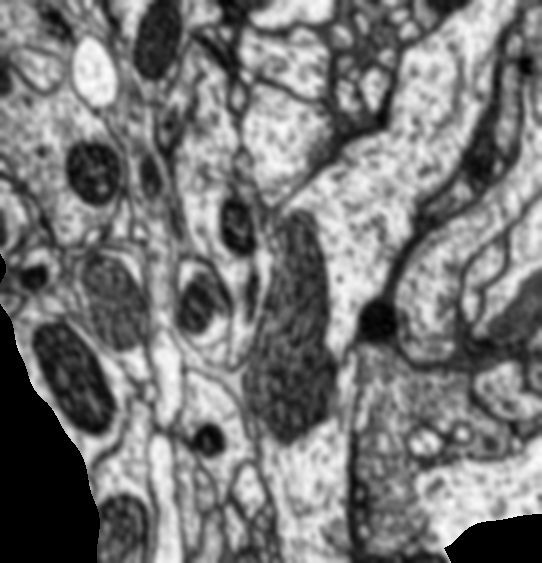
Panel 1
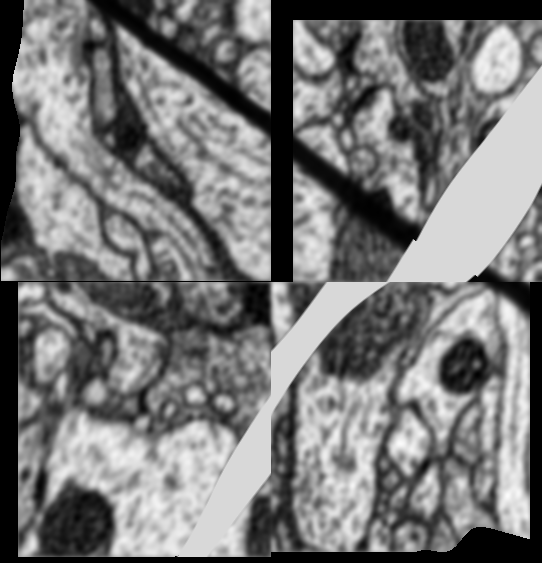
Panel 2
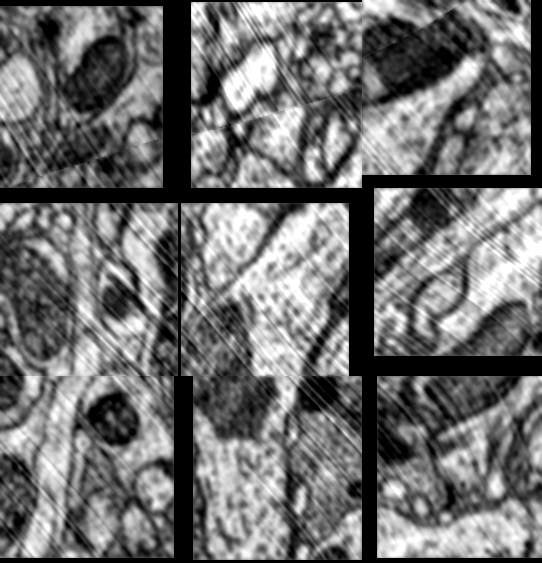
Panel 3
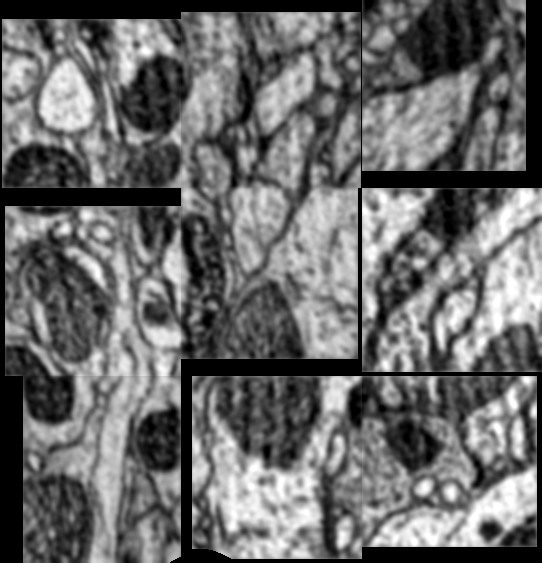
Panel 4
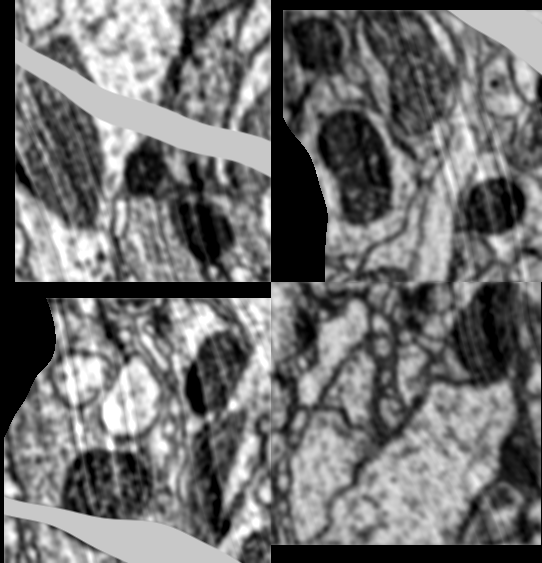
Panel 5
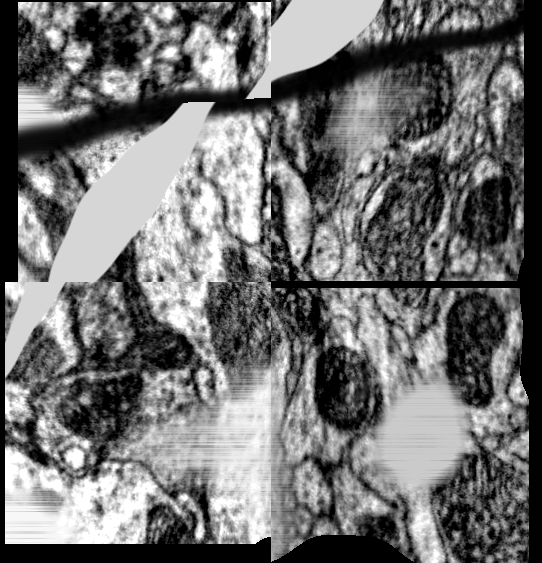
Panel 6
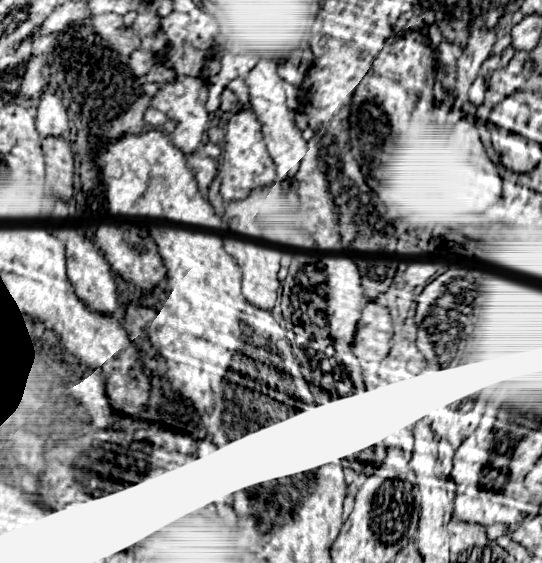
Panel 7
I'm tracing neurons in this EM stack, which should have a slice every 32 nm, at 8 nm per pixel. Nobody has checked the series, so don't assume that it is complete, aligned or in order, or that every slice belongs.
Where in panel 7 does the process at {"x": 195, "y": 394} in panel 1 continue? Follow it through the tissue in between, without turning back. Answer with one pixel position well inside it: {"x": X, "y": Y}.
{"x": 387, "y": 511}

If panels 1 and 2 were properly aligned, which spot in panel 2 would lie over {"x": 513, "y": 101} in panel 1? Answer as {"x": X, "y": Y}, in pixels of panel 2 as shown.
{"x": 99, "y": 83}

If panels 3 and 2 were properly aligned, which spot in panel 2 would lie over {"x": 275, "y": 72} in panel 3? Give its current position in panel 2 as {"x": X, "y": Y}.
{"x": 244, "y": 22}

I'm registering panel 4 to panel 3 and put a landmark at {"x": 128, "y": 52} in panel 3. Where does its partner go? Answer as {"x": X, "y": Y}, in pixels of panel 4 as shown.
{"x": 184, "y": 66}

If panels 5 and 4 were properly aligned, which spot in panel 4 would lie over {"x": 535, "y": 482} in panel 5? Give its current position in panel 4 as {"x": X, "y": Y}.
{"x": 459, "y": 228}

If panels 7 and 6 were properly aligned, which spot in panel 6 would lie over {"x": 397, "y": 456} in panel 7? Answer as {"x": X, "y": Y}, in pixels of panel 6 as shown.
{"x": 343, "y": 329}

